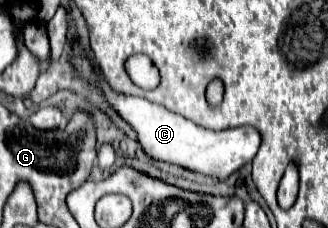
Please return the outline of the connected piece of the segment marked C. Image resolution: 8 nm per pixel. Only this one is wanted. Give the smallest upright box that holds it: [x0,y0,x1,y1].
[73,43,261,179]

